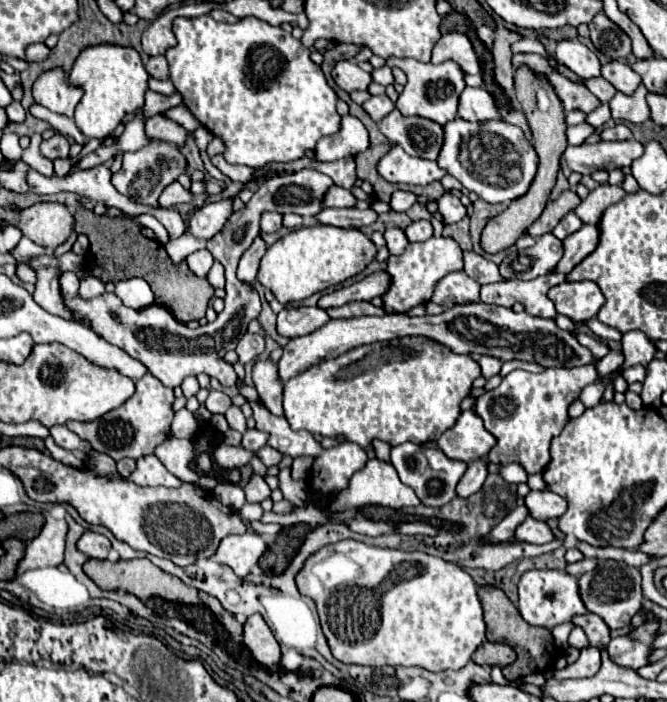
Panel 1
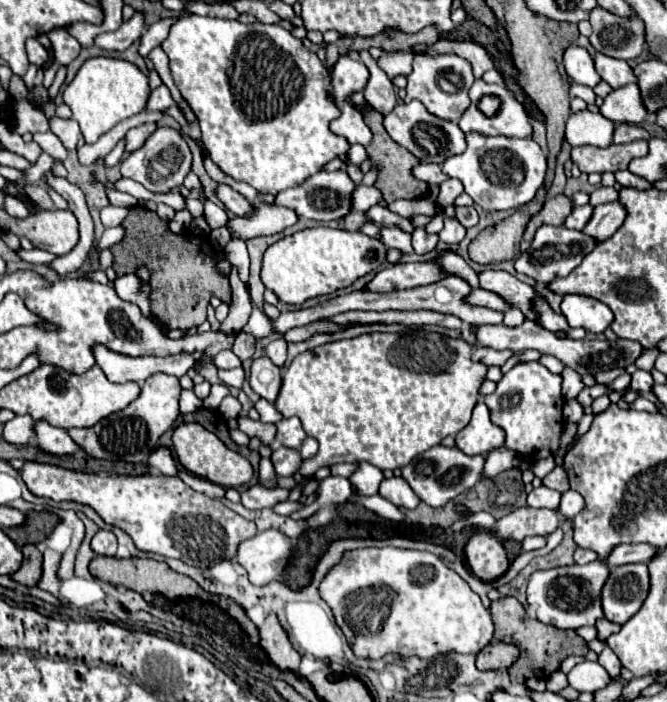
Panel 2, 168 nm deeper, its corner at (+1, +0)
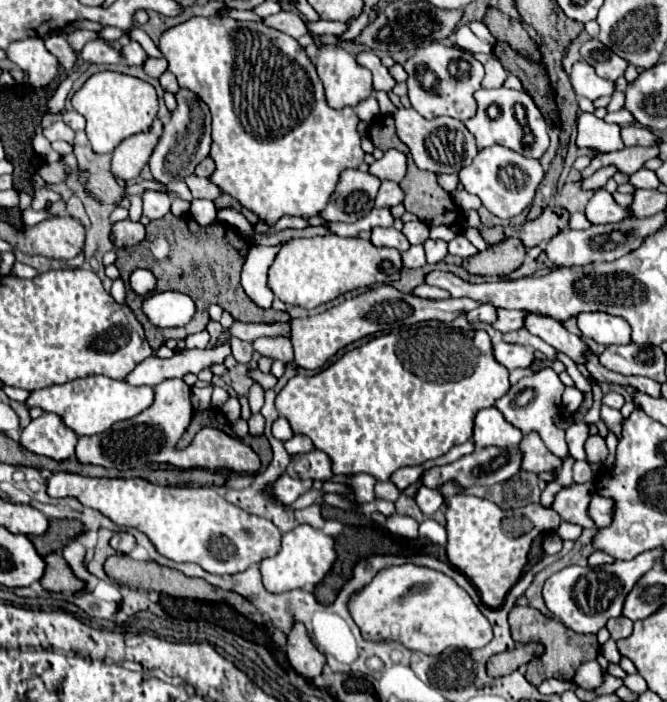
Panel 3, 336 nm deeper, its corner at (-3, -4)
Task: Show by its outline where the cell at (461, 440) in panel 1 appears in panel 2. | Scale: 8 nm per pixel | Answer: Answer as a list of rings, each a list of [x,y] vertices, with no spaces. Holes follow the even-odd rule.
[[[478,402],[472,410],[472,418],[466,428],[456,434],[456,448],[468,456],[488,454],[504,444],[504,430],[490,422],[490,412],[484,402]]]

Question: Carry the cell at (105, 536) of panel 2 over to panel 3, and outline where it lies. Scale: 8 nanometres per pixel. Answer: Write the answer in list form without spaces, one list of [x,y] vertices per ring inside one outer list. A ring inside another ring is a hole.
[[[116,532],[114,538],[110,540],[112,548],[116,548],[118,554],[130,554],[136,548],[136,538],[128,532]]]

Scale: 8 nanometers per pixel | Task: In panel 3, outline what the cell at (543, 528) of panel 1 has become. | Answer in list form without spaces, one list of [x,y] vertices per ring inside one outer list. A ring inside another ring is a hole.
[[[456,482],[442,484],[440,494],[444,496],[446,504],[448,562],[478,588],[480,598],[488,608],[500,608],[508,590],[518,582],[524,570],[530,542],[540,532],[558,530],[562,518],[552,508],[542,508],[540,504],[528,504],[524,508],[506,512],[486,498],[466,496],[464,488]]]

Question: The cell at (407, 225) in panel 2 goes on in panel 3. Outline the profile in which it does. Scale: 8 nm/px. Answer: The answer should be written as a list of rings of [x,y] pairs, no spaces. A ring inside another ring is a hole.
[[[414,220],[414,222],[406,222],[404,224],[404,236],[408,238],[410,244],[424,244],[428,240],[428,224]]]

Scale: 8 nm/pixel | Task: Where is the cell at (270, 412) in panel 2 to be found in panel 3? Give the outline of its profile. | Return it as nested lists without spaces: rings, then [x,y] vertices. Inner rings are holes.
[[[278,418],[278,420],[274,422],[274,426],[272,426],[272,432],[274,432],[274,436],[276,436],[280,442],[286,442],[286,440],[290,440],[290,438],[294,436],[294,432],[292,432],[292,428],[290,428],[290,424],[288,424],[286,418]]]

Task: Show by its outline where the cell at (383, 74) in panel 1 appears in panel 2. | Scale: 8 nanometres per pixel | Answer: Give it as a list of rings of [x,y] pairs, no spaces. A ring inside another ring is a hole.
[[[416,46],[416,48],[410,48],[410,50],[404,50],[404,52],[384,52],[376,62],[378,66],[382,68],[382,72],[392,80],[394,76],[398,74],[404,74],[408,76],[412,72],[412,58],[417,52],[427,52],[428,46]]]

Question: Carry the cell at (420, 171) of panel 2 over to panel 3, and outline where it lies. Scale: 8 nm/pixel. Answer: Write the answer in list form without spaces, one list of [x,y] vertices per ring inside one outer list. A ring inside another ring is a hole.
[[[440,174],[438,176],[438,184],[446,190],[446,192],[454,192],[458,186],[458,174]]]

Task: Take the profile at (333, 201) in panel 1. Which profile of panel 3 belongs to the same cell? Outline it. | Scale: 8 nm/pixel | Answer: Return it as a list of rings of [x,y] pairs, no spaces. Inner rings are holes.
[[[384,180],[380,186],[380,192],[376,196],[376,208],[388,208],[388,206],[396,206],[404,200],[404,190],[400,188],[398,182],[390,182]]]

